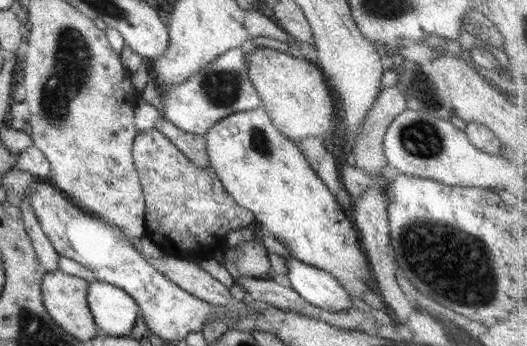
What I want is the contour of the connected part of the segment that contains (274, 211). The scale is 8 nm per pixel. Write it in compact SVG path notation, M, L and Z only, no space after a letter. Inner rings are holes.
M263 107L222 117L220 121L216 121L214 125L208 129L208 133L205 133L204 138L206 138L206 151L209 155L210 167L214 169L218 179L220 179L222 184L224 184L226 191L230 194L230 197L238 203L238 205L250 210L254 214L255 221L259 223L264 232L268 231L268 233L270 233L270 235L274 235L278 241L283 242L284 247L288 249L292 257L301 260L302 263L322 269L322 271L330 273L330 275L336 277L336 279L338 279L338 283L346 289L346 293L348 293L348 295L356 295L356 297L360 299L360 297L364 296L364 293L368 293L368 279L372 277L371 267L368 263L368 258L363 251L362 245L359 242L359 232L354 226L352 219L344 214L344 210L342 210L342 206L340 206L340 204L336 201L336 197L332 195L328 186L322 182L320 176L316 175L315 171L312 170L310 163L308 163L306 157L304 157L297 142L289 137L286 137L285 135L282 135L282 133L274 127L272 119L270 119L270 115L268 115L268 112Z

